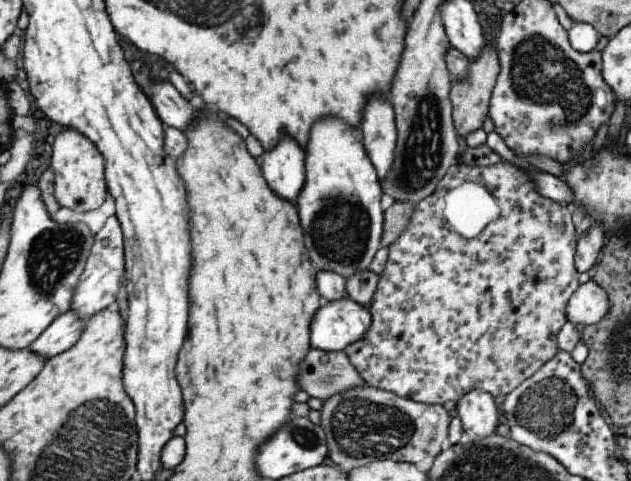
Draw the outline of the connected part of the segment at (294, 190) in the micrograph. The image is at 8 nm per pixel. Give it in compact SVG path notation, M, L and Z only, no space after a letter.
M292 136L281 137L276 147L263 150L259 164L270 189L295 205L306 179L305 149Z

